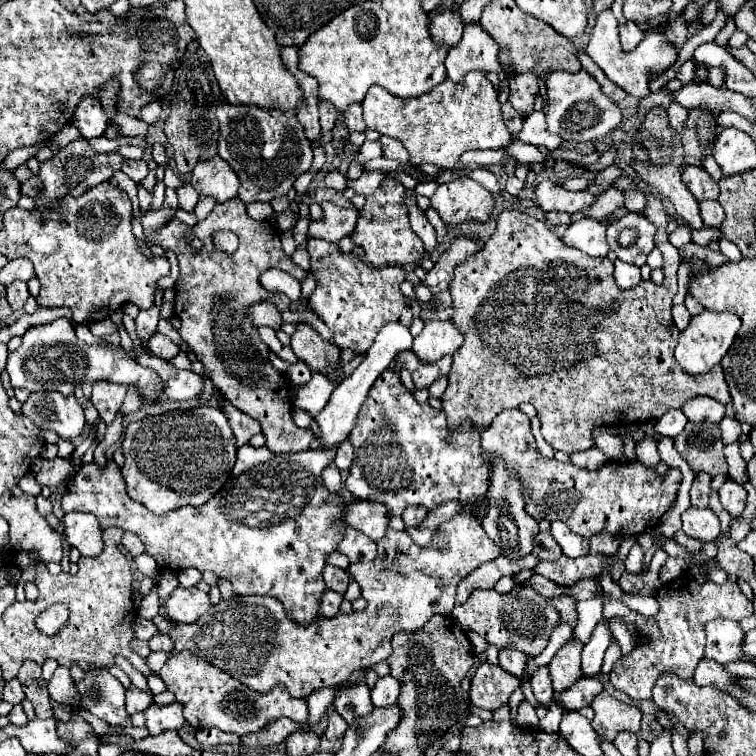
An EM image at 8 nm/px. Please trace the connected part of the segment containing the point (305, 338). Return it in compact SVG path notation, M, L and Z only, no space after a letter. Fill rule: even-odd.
M297 323L297 331L291 335L293 353L309 365L311 371L327 371L325 377L335 381L343 375L341 365L341 349L329 341L325 341L309 323Z

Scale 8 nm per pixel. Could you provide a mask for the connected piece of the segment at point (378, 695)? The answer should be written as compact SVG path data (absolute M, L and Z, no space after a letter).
M391 675L379 677L379 681L375 683L373 691L371 691L371 699L375 707L387 707L391 703L395 703L399 697L399 681L393 679Z

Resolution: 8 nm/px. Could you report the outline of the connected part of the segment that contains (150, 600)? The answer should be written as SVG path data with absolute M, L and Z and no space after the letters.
M153 585L151 591L149 591L149 595L143 597L141 607L139 607L139 613L141 613L145 619L153 621L153 617L155 617L155 605L159 605L159 587L157 587L157 585Z

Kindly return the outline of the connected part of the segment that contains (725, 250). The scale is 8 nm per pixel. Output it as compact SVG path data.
M721 233L721 239L719 239L719 245L721 245L721 253L725 255L725 257L729 257L731 261L739 261L743 255L741 255L741 251Z

